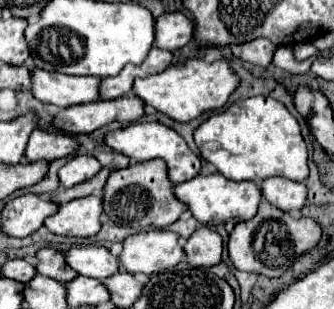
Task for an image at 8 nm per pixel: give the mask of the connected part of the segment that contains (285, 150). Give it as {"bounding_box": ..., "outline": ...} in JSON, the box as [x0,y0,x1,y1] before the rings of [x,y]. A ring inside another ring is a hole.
{"bounding_box":[195,97,309,185],"outline":[[[271,97],[239,99],[225,111],[211,115],[197,127],[195,143],[203,159],[233,181],[253,181],[259,185],[273,175],[291,181],[305,181],[309,175],[307,143],[301,137],[299,123],[283,103]]]}

